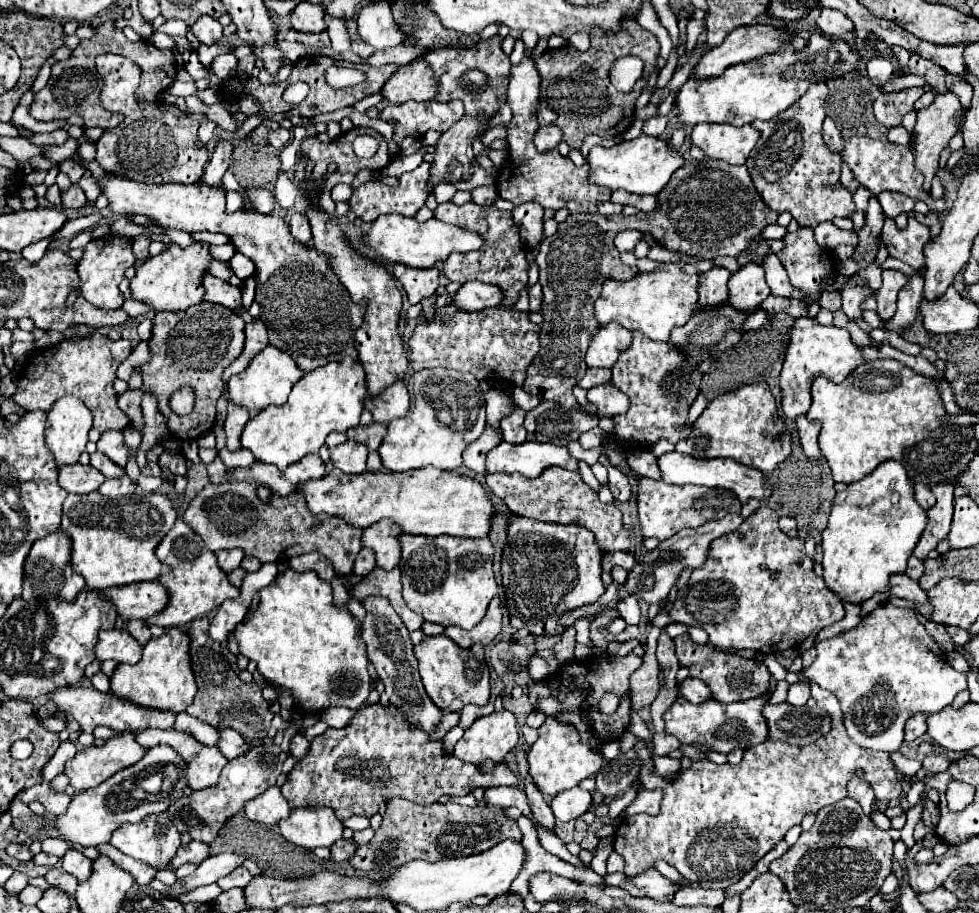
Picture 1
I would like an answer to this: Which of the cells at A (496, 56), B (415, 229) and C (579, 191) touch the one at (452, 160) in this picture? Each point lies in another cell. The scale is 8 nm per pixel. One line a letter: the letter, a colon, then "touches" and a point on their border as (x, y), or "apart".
A: touches (477, 112)
B: apart
C: touches (494, 176)

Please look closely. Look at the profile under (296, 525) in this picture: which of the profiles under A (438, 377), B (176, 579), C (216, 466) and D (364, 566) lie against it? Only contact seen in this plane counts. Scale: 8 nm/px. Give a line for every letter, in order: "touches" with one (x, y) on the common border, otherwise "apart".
A: apart
B: touches (199, 534)
C: touches (217, 484)
D: touches (355, 559)

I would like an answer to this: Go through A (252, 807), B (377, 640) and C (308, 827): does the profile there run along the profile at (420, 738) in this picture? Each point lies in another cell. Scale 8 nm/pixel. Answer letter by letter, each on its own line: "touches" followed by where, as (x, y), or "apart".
A: touches (285, 798)
B: touches (409, 720)
C: touches (321, 806)

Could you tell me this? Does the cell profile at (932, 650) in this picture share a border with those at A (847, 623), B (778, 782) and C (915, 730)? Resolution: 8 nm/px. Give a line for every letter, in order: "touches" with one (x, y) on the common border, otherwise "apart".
A: touches (840, 632)
B: touches (842, 718)
C: touches (914, 714)

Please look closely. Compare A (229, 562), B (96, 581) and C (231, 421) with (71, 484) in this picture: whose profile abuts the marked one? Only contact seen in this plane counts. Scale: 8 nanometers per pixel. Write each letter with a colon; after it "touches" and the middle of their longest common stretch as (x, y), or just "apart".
A: apart
B: touches (83, 494)
C: apart

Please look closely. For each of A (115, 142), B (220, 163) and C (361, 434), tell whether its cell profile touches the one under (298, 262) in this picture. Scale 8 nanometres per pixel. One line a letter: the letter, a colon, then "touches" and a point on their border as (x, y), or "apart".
A: touches (147, 183)
B: touches (209, 186)
C: apart

